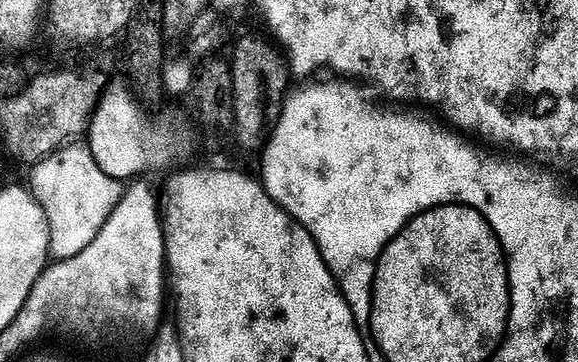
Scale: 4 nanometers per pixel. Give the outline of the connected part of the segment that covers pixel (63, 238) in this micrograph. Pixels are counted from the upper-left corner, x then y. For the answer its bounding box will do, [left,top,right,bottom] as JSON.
[34,145,126,261]

